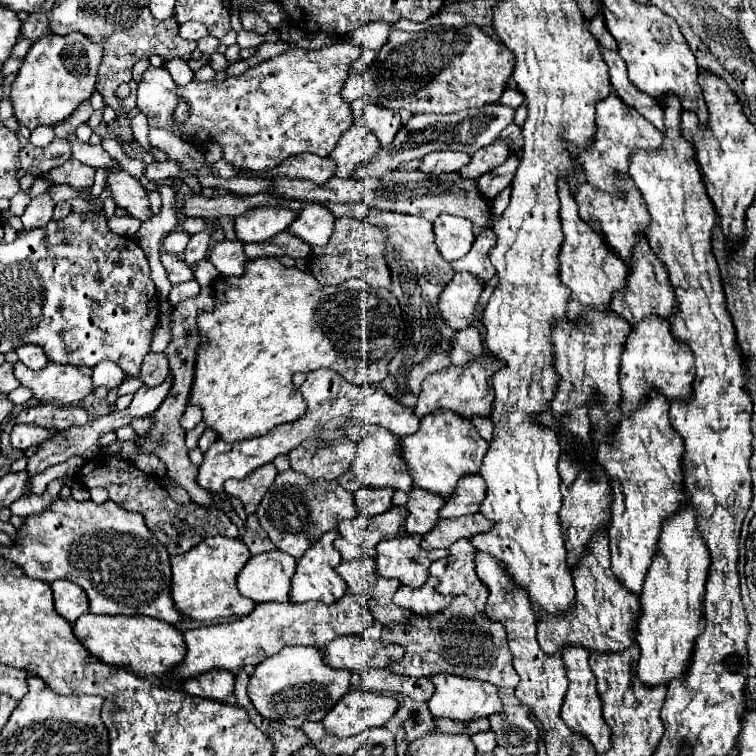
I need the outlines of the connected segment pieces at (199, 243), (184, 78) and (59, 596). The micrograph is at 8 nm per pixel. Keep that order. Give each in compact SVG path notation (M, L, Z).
M202 231L202 233L196 233L190 237L190 243L184 251L184 261L192 267L196 261L204 259L206 257L206 251L208 251L208 243L210 243L210 235L212 231Z
M170 59L166 63L166 69L170 71L170 75L174 77L174 81L178 85L186 85L194 77L194 71L188 67L188 61L184 61L184 59Z
M54 581L54 609L60 617L74 623L80 615L88 613L88 597L84 595L84 589L80 589L76 583L68 581Z

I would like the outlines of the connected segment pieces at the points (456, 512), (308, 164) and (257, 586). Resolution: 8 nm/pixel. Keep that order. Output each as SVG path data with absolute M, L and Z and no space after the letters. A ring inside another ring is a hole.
M468 475L460 479L456 493L448 503L442 507L440 517L442 519L454 519L460 515L472 515L480 513L480 505L486 497L486 483L480 475Z
M312 153L296 155L286 159L280 167L266 171L266 175L288 175L288 177L302 177L302 179L312 179L314 183L326 183L328 179L334 177L334 163L330 157L318 157Z
M284 551L260 553L248 559L238 573L236 585L242 597L254 603L288 601L290 581L296 569L296 559Z

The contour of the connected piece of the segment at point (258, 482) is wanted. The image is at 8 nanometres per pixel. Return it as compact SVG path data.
M272 463L258 467L256 471L252 471L246 479L242 481L232 481L228 479L224 483L224 491L236 499L242 501L246 515L252 515L260 503L260 499L264 497L264 493L268 491L268 487L272 485L274 477L276 477L276 467Z

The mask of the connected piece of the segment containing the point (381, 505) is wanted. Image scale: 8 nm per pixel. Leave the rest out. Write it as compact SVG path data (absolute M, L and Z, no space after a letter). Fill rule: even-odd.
M362 487L356 491L356 503L366 515L380 515L392 507L394 489L368 489Z

